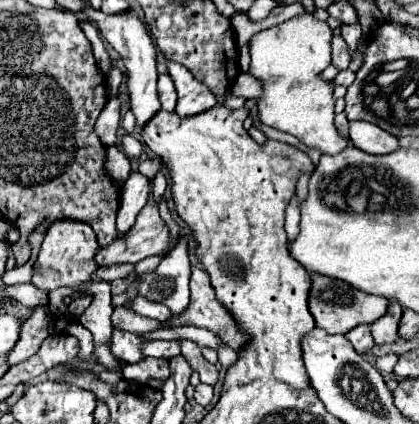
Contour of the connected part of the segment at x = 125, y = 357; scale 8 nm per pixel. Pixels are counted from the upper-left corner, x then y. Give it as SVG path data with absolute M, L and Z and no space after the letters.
M115 330L113 334L113 354L115 358L131 364L131 362L139 362L143 360L145 356L141 354L141 344L145 340L141 340L137 334L125 334L125 332L119 332Z

